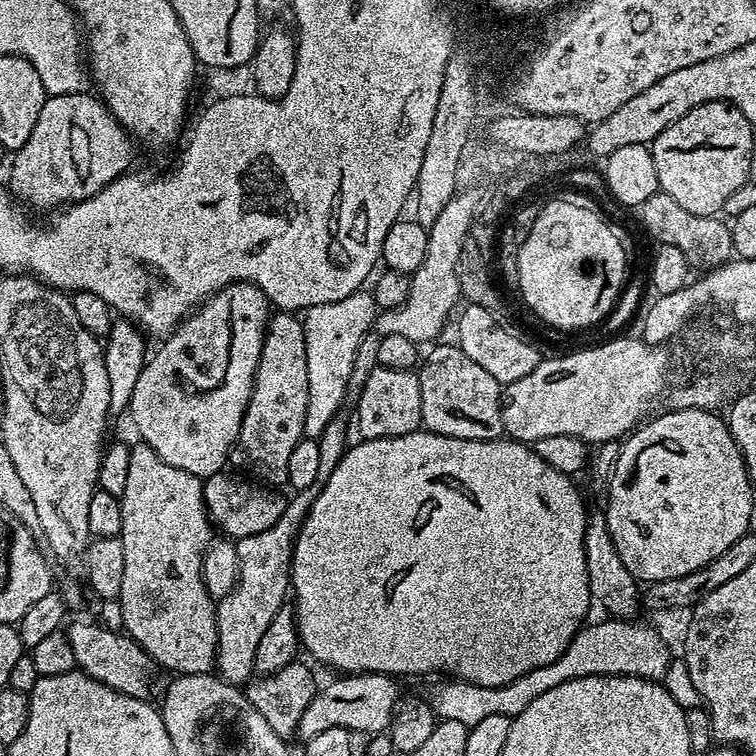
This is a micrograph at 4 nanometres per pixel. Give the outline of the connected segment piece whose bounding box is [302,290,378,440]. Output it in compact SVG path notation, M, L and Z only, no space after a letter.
M368 290L350 294L338 302L303 309L308 383L304 434L307 439L318 440L326 430L327 424L341 415L340 407L348 396L348 383L354 365L355 351L358 350L363 335L370 330L377 315L376 300Z

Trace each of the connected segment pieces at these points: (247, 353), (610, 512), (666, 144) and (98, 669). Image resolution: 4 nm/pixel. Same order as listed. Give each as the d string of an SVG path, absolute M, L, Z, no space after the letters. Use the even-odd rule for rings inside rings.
M243 282L228 284L222 290L218 290L213 296L208 297L196 311L188 313L169 336L163 337L161 344L164 345L153 356L151 353L145 359L144 369L142 374L138 374L138 382L134 386L134 394L130 398L126 412L127 415L132 415L132 424L136 427L137 434L140 435L137 437L143 443L149 444L154 450L154 454L158 454L158 458L162 458L162 462L170 462L170 466L178 466L178 470L186 470L186 474L194 474L201 478L212 476L229 463L232 449L235 448L236 439L240 433L242 418L246 414L246 406L250 402L250 394L254 386L254 374L258 370L258 362L262 354L264 332L268 329L268 321L270 319L268 308L270 309L269 298L258 286Z
M678 408L667 411L662 413L661 416L653 415L647 422L641 423L620 444L618 462L614 466L614 476L612 484L609 486L606 501L608 531L610 532L610 538L613 539L614 546L618 550L619 567L630 573L631 576L635 576L637 581L640 582L682 578L683 575L692 574L699 568L706 567L708 563L714 562L725 550L730 550L730 546L734 546L734 542L738 542L738 538L749 535L748 523L752 520L752 488L754 488L754 484L748 478L748 467L742 458L738 442L734 442L734 438L730 434L725 417L707 408Z
M711 100L690 110L678 122L666 126L650 147L654 170L658 170L660 191L670 194L678 206L690 214L717 215L726 198L746 182L750 170L750 146L754 143L754 125L725 100Z
M76 620L66 628L70 648L74 650L76 668L86 675L110 686L110 690L118 690L122 694L147 697L148 683L152 680L154 665L152 659L134 642L131 636L124 632L106 630L99 622L92 624L88 620ZM69 627L69 628L68 628Z

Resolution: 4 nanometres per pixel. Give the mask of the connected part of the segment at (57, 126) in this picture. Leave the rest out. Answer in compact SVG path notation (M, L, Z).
M83 91L48 96L45 99L38 114L38 122L34 122L34 130L30 133L30 138L26 138L26 146L19 148L11 157L12 169L8 172L6 184L17 201L25 200L32 208L52 208L51 210L71 206L98 194L107 184L131 169L128 167L132 164L133 141L112 117L103 101L95 95L88 95L87 91Z

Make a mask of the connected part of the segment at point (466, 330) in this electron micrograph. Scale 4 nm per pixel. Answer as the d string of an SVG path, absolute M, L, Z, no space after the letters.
M468 304L459 309L459 316L460 321L456 324L456 337L454 337L455 343L466 354L466 358L478 362L478 366L482 366L482 370L487 370L501 386L518 382L518 378L526 378L530 370L539 366L542 353L530 341L515 336L508 328L503 328L490 310L477 304Z

